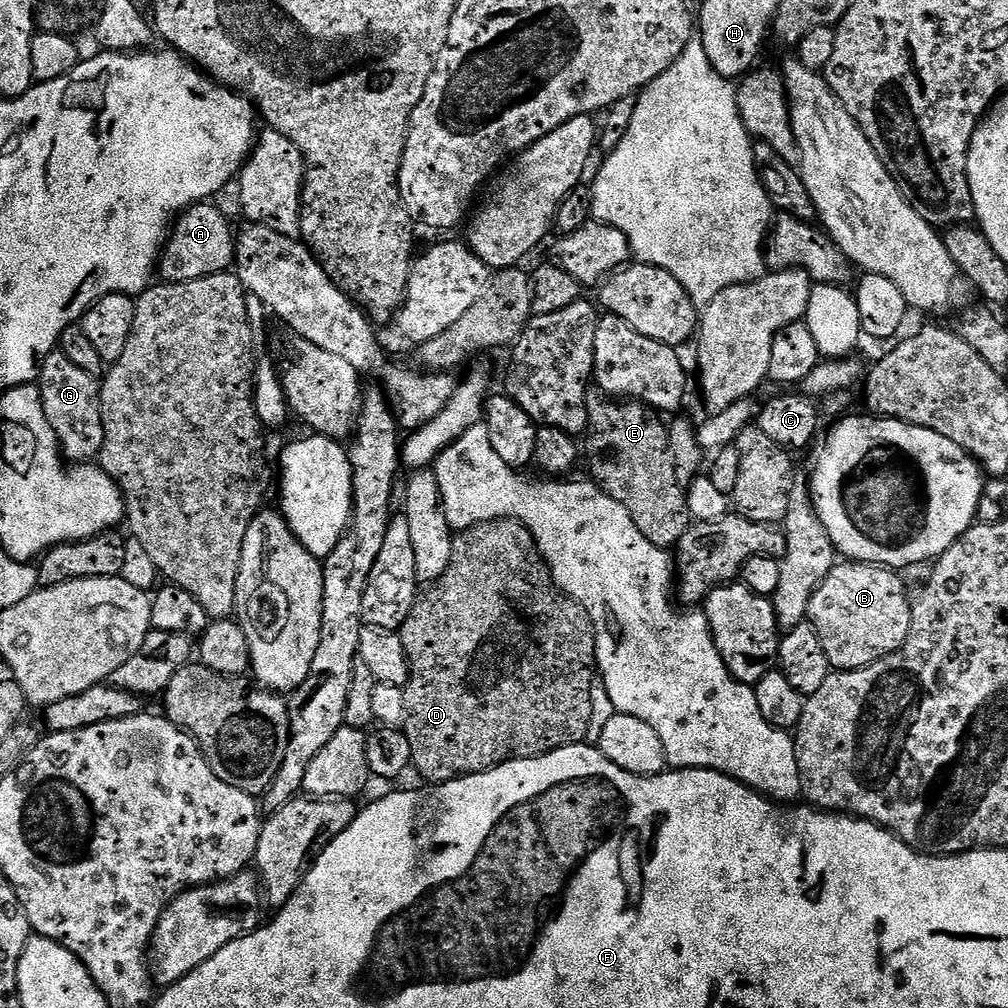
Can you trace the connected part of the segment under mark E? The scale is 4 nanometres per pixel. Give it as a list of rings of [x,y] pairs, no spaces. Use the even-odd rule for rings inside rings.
[[[592,390],[588,394],[588,430],[586,441],[596,452],[609,452],[612,456],[600,456],[592,464],[592,476],[597,488],[600,488],[614,502],[622,502],[634,518],[634,526],[646,534],[654,546],[668,550],[680,539],[686,530],[691,528],[694,521],[688,509],[688,497],[683,484],[676,483],[674,462],[668,453],[668,424],[660,421],[655,408],[647,404],[637,404],[634,400],[621,400],[619,398],[605,398],[599,391]]]

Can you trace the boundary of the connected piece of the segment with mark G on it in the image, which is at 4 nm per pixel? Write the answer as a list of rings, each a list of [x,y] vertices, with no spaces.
[[[58,350],[51,352],[40,362],[38,387],[40,389],[40,405],[46,414],[46,422],[50,422],[61,453],[68,462],[92,462],[102,450],[104,431],[100,417],[100,385],[97,377],[86,374],[86,370],[78,370],[66,354]]]

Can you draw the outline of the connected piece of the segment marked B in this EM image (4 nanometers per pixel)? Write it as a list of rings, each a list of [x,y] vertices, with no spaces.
[[[838,562],[810,598],[807,623],[818,630],[833,670],[868,668],[897,652],[910,634],[912,600],[899,571],[883,564]]]

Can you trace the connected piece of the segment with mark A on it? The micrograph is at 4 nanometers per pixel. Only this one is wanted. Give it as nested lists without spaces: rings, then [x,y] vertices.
[[[212,202],[194,204],[175,217],[158,261],[158,276],[161,281],[170,284],[194,282],[210,274],[227,272],[233,267],[236,258],[234,224],[232,228],[231,222],[224,217],[223,210],[214,205]]]

